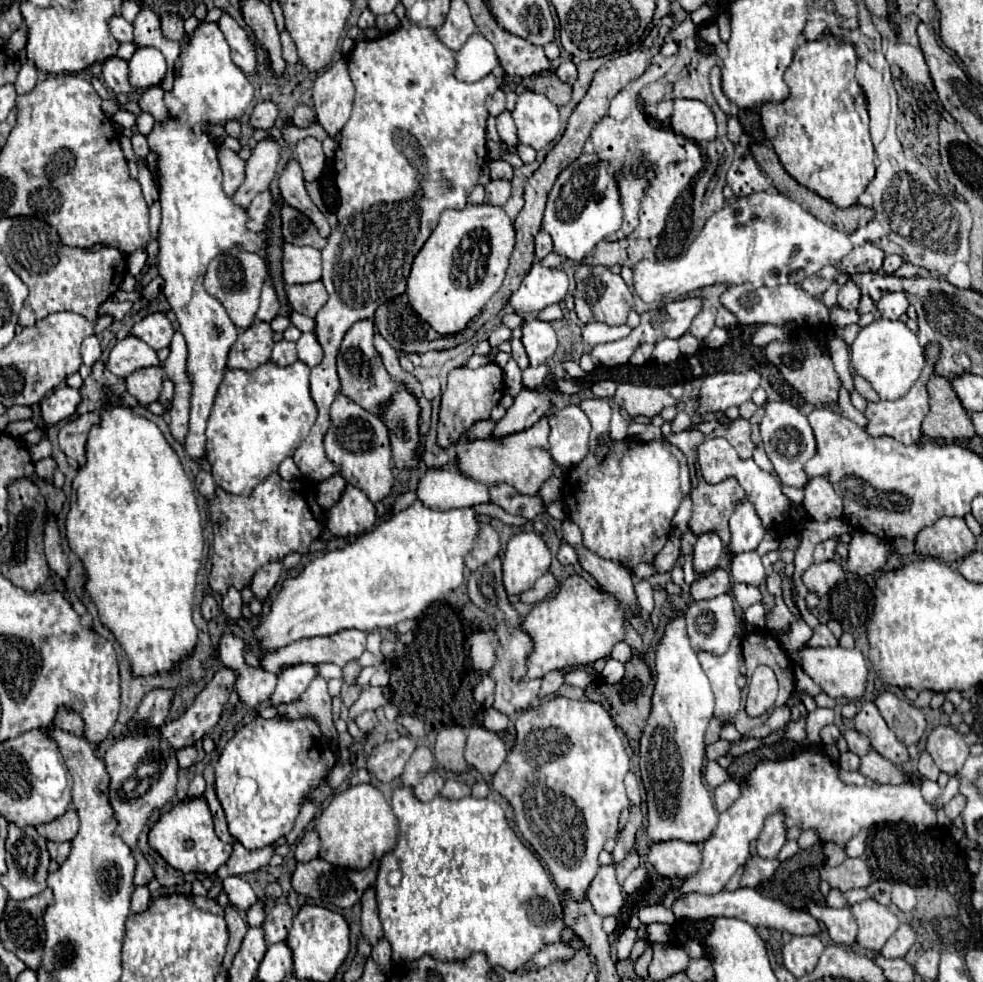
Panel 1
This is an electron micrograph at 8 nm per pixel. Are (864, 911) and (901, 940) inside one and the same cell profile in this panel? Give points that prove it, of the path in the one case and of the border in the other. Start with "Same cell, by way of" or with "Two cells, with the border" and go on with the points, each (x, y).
Two cells, with the border (880, 953), (881, 948), (883, 948), (883, 946), (887, 943), (887, 940), (890, 939), (890, 937), (895, 933), (895, 930), (899, 928), (902, 922)

